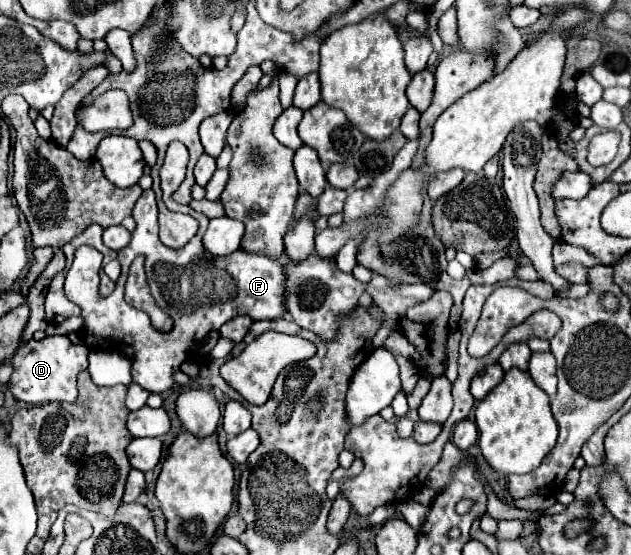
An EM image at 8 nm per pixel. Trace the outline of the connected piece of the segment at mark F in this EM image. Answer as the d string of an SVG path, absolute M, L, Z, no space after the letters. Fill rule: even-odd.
M152 189L144 190L133 209L137 229L133 231L129 245L117 255L121 263L121 277L117 279L115 291L107 297L99 295L101 255L93 247L79 247L75 251L73 263L65 276L64 292L67 299L81 307L81 333L85 345L91 349L113 349L125 353L131 359L133 381L151 393L165 393L173 389L173 375L187 361L185 351L191 349L195 343L201 343L209 331L217 331L225 321L237 315L249 315L253 321L279 319L287 313L283 299L285 271L281 269L281 263L277 259L247 253L241 249L237 251L237 255L229 257L211 257L203 253L203 223L207 223L209 219L197 211L189 211L189 215L199 221L197 235L181 249L165 247L157 235L159 223L155 194ZM135 255L145 255L145 271L151 285L151 295L155 297L159 307L167 311L175 321L169 333L155 331L151 319L143 311L137 311L125 303L125 283Z

